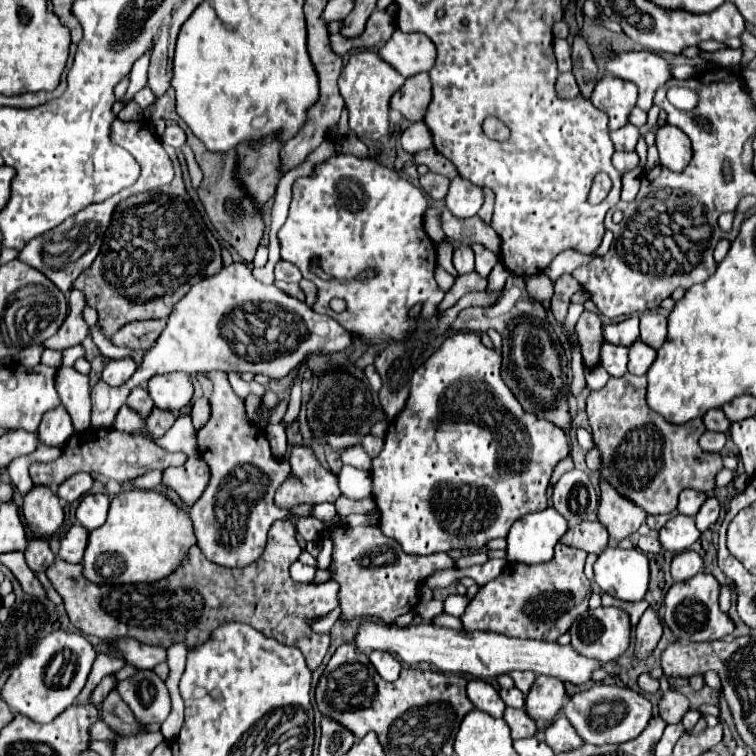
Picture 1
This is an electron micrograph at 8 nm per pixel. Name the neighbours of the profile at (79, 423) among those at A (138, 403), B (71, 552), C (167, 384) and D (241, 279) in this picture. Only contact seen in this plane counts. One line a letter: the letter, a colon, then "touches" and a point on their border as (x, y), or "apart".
A: apart
B: apart
C: apart
D: touches (91, 407)

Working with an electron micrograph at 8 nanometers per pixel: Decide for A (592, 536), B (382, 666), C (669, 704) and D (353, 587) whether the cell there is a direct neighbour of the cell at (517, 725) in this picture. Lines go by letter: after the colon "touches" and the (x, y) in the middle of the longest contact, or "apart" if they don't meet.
A: apart
B: apart
C: apart
D: apart

